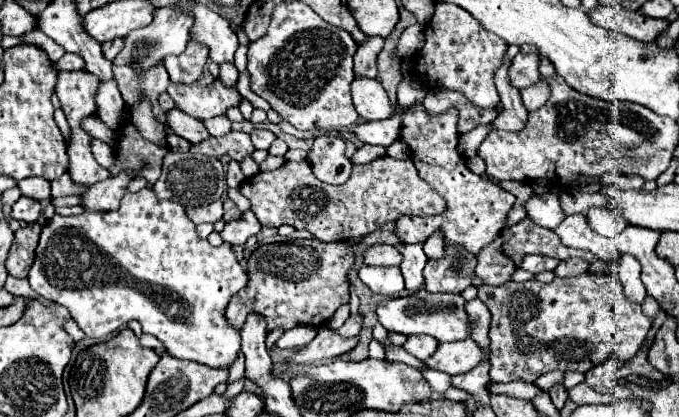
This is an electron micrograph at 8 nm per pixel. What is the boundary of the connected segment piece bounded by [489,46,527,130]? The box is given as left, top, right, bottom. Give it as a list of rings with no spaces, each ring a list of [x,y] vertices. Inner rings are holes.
[[[509,46],[501,66],[495,70],[495,86],[497,86],[499,96],[501,96],[503,114],[499,118],[495,118],[493,124],[489,124],[491,128],[521,130],[521,126],[527,120],[527,110],[521,104],[519,90],[515,86],[511,86],[511,82],[509,82],[509,66],[517,54],[519,54],[519,46]]]

